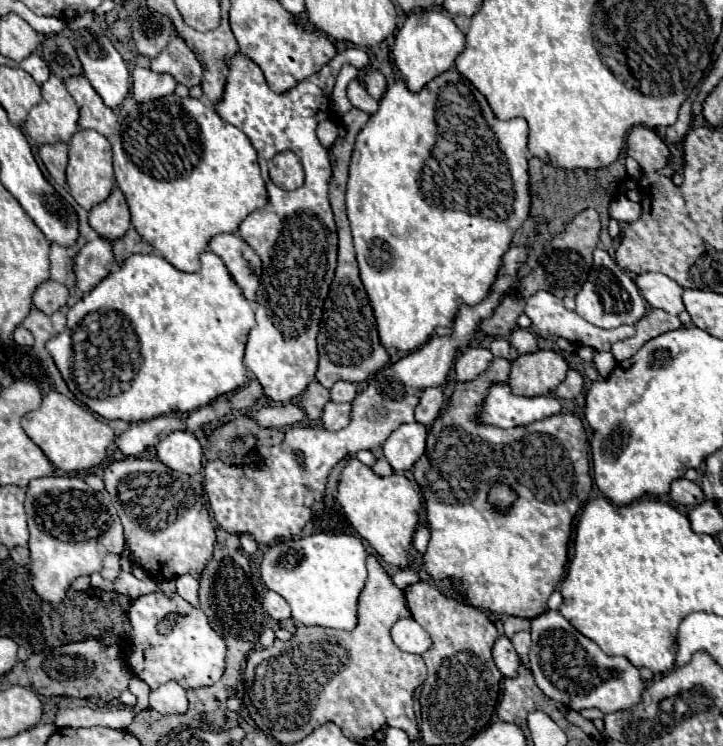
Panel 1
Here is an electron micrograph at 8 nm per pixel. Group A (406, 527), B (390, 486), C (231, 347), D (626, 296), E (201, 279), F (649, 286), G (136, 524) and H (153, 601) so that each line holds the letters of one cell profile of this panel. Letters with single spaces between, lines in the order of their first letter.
A B
C E
D
F
G
H

